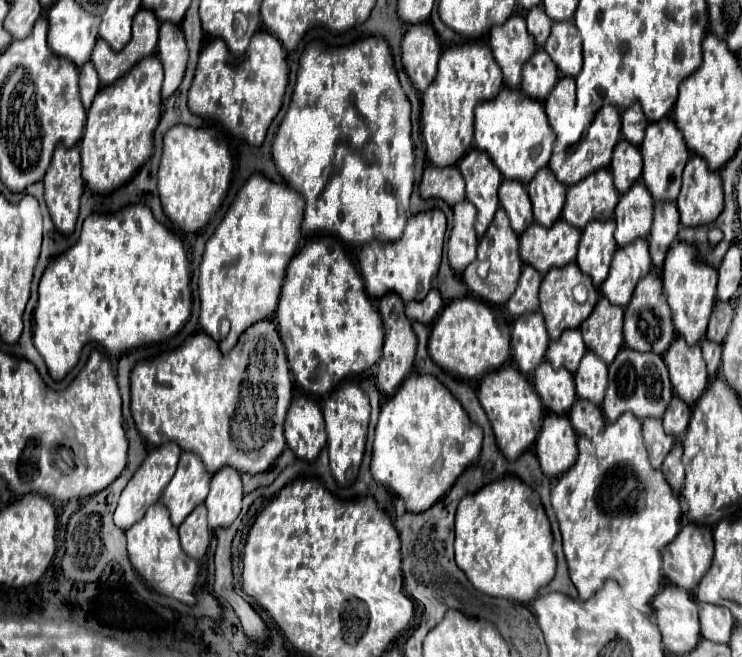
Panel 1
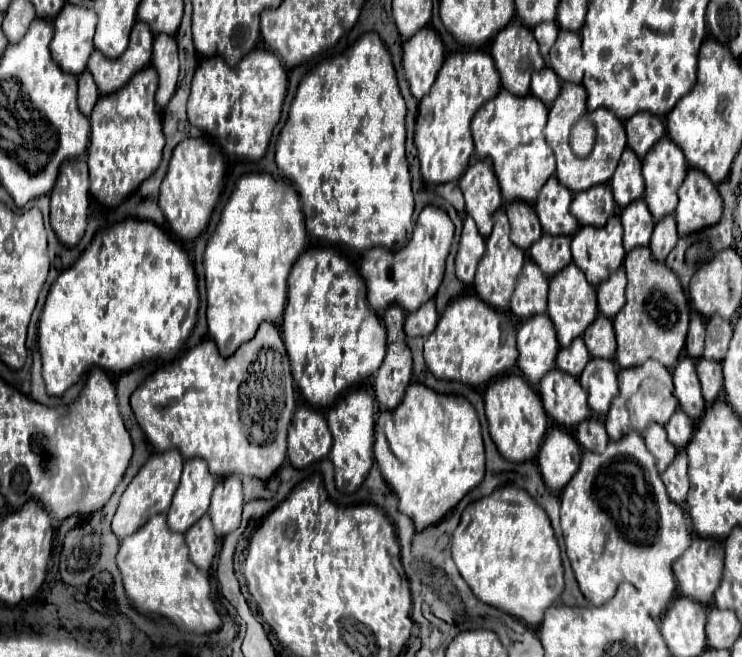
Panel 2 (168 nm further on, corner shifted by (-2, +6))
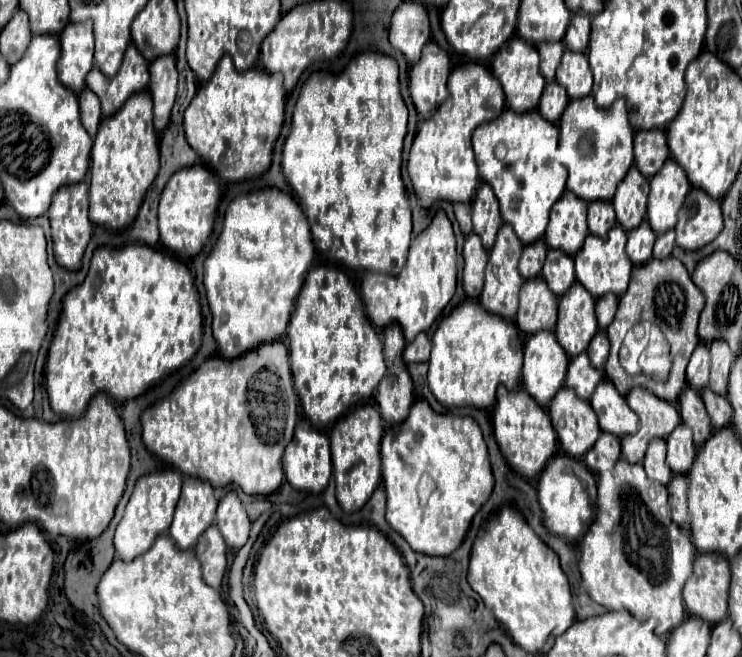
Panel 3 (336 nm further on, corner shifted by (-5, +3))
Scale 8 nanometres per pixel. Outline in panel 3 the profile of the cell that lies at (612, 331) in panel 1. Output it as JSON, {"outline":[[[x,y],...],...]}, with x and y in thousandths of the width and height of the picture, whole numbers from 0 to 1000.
{"outline":[[[806,504],[806,507],[801,510],[801,516],[798,516],[798,522],[795,522],[792,531],[790,531],[790,537],[792,537],[795,549],[798,549],[798,559],[811,562],[814,553],[817,553],[817,546],[819,546],[819,534],[822,534],[819,516],[817,516],[814,504]]]}

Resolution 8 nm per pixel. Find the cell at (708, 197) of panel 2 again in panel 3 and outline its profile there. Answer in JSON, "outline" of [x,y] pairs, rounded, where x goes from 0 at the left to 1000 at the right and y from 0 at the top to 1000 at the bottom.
{"outline":[[[933,288],[916,318],[911,339],[911,373],[925,382],[938,382],[968,361],[973,352],[970,306]]]}

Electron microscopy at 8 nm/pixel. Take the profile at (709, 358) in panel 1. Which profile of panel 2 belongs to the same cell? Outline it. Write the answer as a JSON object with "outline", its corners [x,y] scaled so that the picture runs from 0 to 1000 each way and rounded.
{"outline":[[[942,545],[939,548],[939,572],[947,591],[947,606],[953,612],[964,612],[972,603],[974,591],[974,563],[972,551],[956,548],[956,545]]]}

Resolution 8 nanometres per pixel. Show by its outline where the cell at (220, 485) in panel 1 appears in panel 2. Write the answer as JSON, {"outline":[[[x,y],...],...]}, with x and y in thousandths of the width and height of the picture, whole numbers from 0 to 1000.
{"outline":[[[306,725],[301,728],[284,758],[282,785],[290,804],[292,816],[303,816],[314,810],[325,795],[325,776],[327,776],[327,743],[322,725]]]}

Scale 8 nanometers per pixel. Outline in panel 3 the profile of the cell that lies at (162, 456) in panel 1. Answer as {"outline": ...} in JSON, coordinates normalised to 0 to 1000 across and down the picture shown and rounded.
{"outline":[[[224,714],[218,720],[202,720],[186,729],[181,750],[170,769],[167,787],[154,814],[159,851],[173,854],[173,851],[189,848],[208,826],[210,814],[226,808],[226,802],[232,799],[232,784],[235,784],[240,756],[243,756],[243,741],[245,741],[245,723],[237,720],[235,714]]]}

